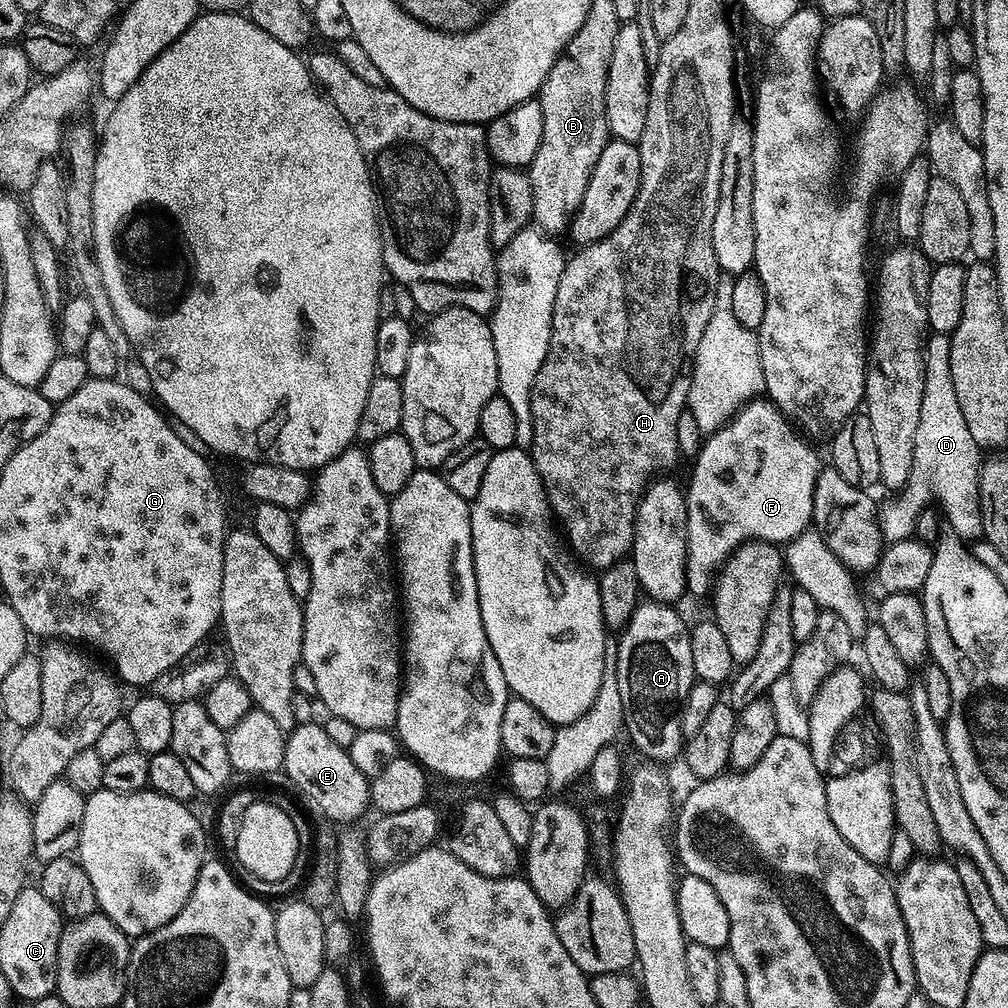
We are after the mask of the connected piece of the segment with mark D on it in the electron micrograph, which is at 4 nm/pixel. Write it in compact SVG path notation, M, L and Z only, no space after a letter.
M944 334L927 337L924 350L924 385L922 386L922 414L918 418L918 430L914 434L914 454L912 458L922 458L926 466L934 470L932 495L947 527L955 536L965 542L976 542L984 535L982 510L980 509L980 466L982 449L970 435L962 406L958 406L958 394L954 394L954 378L950 378L950 339Z

